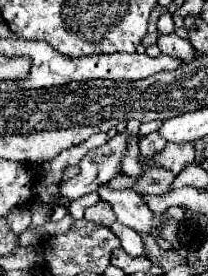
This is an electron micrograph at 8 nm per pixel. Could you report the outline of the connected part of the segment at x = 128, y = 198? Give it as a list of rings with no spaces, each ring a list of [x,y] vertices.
[[[101,184],[97,194],[99,194],[99,200],[111,204],[121,224],[137,232],[151,232],[149,230],[149,224],[153,220],[151,210],[147,208],[147,204],[139,198],[135,190],[113,190],[107,184]]]

